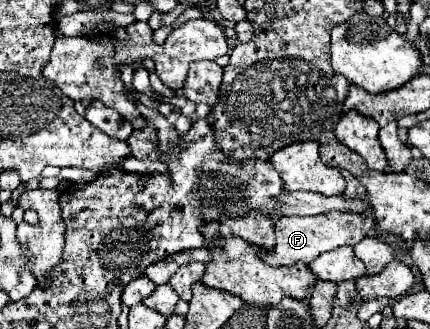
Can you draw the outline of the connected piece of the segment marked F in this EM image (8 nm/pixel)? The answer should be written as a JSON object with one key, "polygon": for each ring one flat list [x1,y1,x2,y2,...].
{"polygon":[[332,210,326,214,318,214,318,216,288,216,288,218,280,218,274,224,274,234,276,234,276,246,274,250,266,252,264,256,258,254,260,258,266,260,266,264,272,266,284,266,284,264,296,264,296,262,304,262,310,264,316,256,330,252,338,246,354,246,358,244,368,230,374,226,374,220,368,218,366,214,354,214,354,212,340,212,340,210]]}

